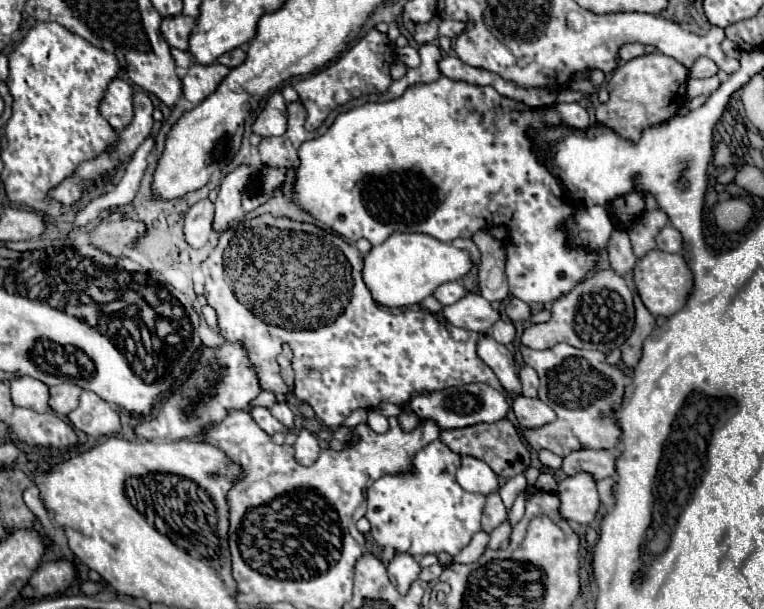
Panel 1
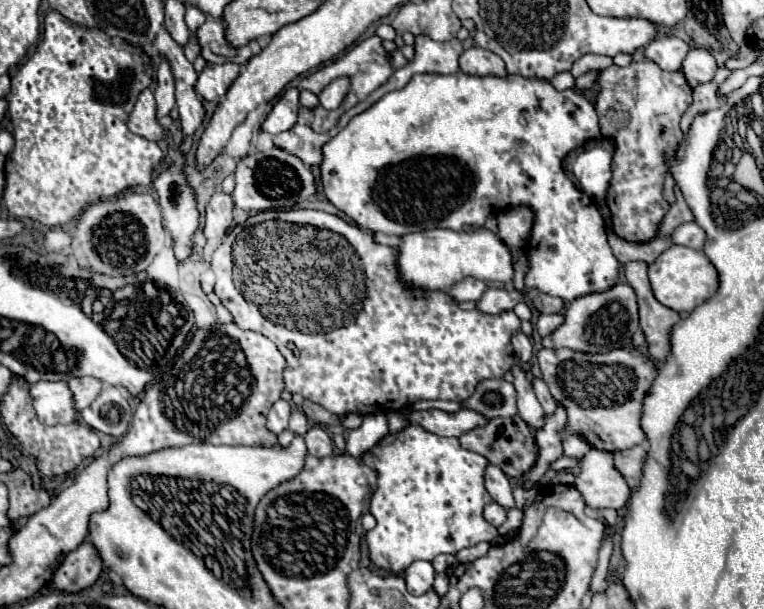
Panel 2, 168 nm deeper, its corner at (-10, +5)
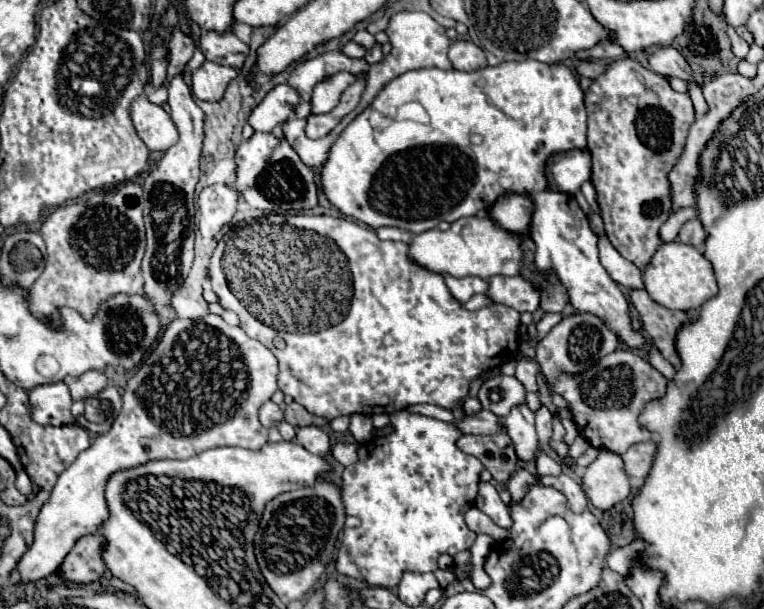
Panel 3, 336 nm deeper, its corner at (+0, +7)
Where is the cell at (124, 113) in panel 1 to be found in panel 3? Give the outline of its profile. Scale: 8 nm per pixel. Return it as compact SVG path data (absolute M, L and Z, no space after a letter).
M139 95L131 105L131 119L137 135L151 151L165 151L177 141L177 129L163 107L153 105L145 95Z

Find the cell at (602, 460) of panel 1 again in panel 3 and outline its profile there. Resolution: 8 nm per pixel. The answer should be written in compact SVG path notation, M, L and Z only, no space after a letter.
M645 441L645 443L637 443L633 447L629 447L629 451L625 451L621 455L623 459L623 469L629 477L639 477L645 479L645 475L651 469L653 463L653 455L655 455L655 441Z

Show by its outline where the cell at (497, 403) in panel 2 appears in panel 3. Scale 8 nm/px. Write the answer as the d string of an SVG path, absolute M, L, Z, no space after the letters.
M493 375L479 389L481 407L495 413L497 417L507 417L509 411L525 401L525 387L507 375Z

